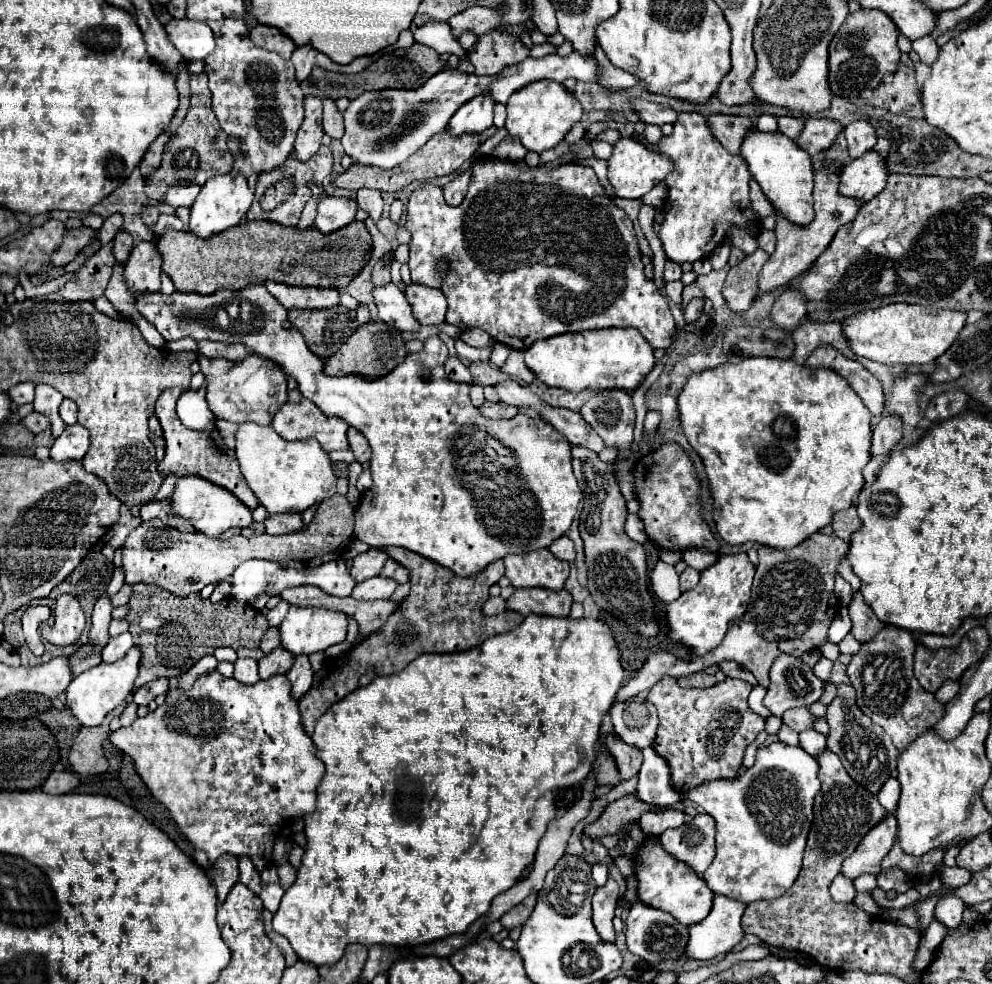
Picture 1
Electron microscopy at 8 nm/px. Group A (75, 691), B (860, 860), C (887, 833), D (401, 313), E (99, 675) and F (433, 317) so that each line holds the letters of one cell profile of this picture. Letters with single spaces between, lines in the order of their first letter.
A E
B C
D
F

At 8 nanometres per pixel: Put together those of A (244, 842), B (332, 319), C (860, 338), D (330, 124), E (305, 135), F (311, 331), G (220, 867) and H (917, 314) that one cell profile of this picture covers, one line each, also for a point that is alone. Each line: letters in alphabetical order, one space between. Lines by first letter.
A
B F
C H
D
E
G

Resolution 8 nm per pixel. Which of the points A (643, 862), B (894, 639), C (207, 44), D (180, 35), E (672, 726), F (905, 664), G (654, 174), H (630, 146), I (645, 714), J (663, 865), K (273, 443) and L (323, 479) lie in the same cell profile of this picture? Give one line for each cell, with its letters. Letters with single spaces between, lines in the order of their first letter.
A J
B F
C D
E
G H
I
K L

